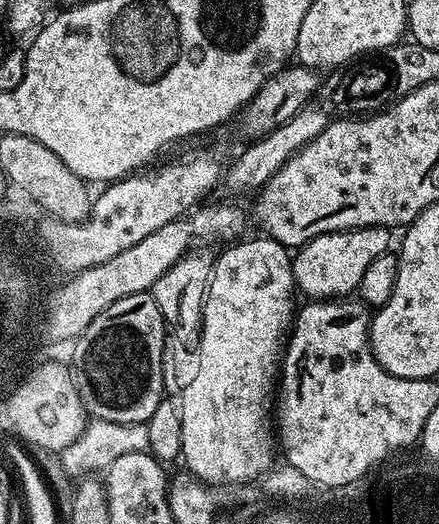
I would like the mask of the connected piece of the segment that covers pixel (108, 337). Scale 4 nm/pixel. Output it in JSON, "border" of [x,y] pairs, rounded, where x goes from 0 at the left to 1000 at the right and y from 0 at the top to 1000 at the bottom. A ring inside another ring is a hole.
{"border":[[[337,559],[287,565],[246,586],[223,624],[230,632],[194,658],[182,695],[169,700],[171,735],[198,790],[212,802],[230,800],[237,811],[335,809],[378,754],[371,723],[378,618],[360,582]]]}

